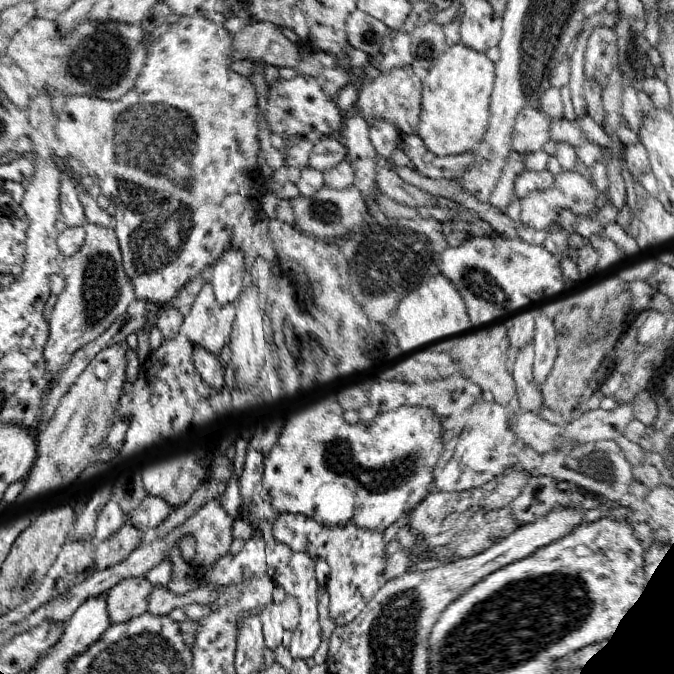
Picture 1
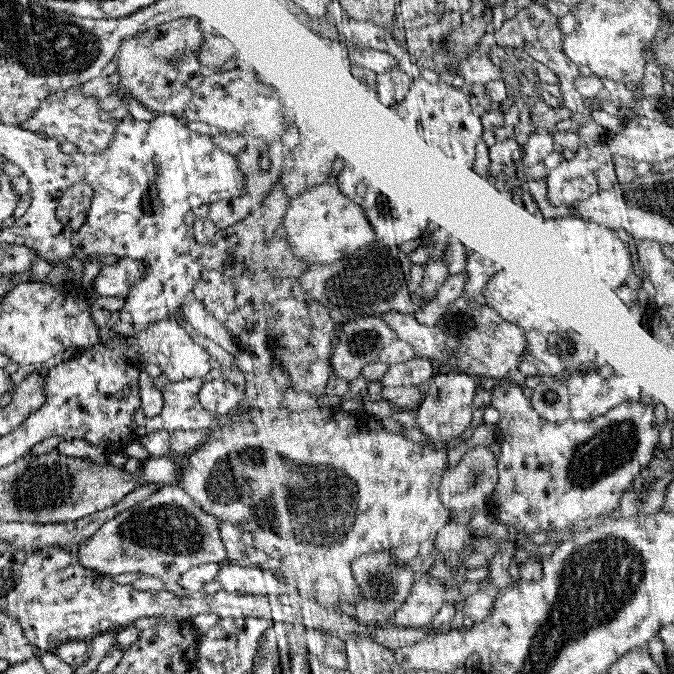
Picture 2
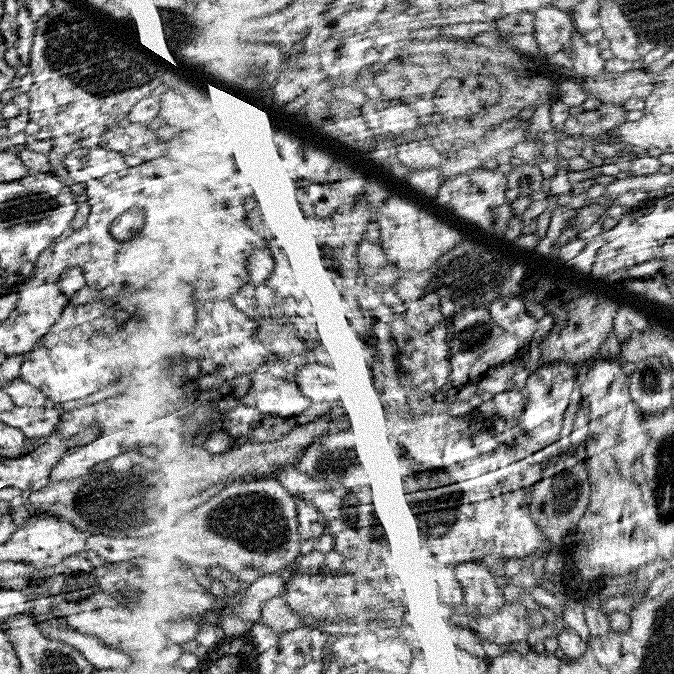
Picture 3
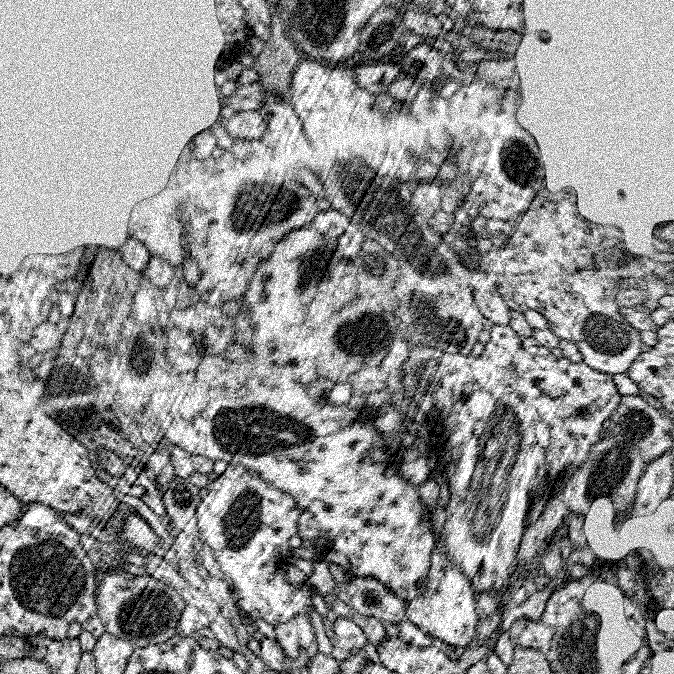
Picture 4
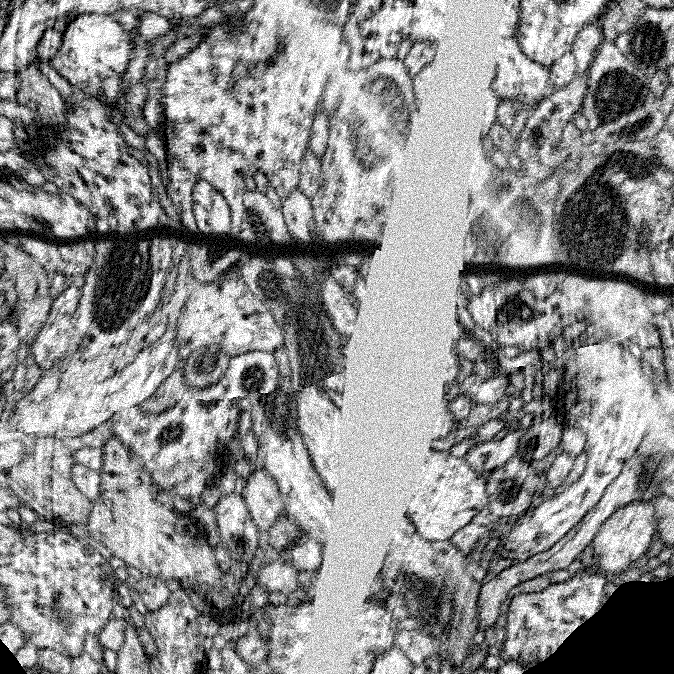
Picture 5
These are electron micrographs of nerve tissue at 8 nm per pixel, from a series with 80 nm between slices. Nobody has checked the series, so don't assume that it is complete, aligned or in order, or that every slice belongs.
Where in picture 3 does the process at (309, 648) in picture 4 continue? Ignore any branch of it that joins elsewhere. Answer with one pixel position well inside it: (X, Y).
(3, 167)

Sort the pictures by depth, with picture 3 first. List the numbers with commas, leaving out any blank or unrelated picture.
3, 2, 1, 5, 4

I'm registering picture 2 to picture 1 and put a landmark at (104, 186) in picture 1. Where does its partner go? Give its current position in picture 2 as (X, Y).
(266, 548)

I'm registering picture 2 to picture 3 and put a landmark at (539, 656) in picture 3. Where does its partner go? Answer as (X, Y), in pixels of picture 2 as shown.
(446, 635)

